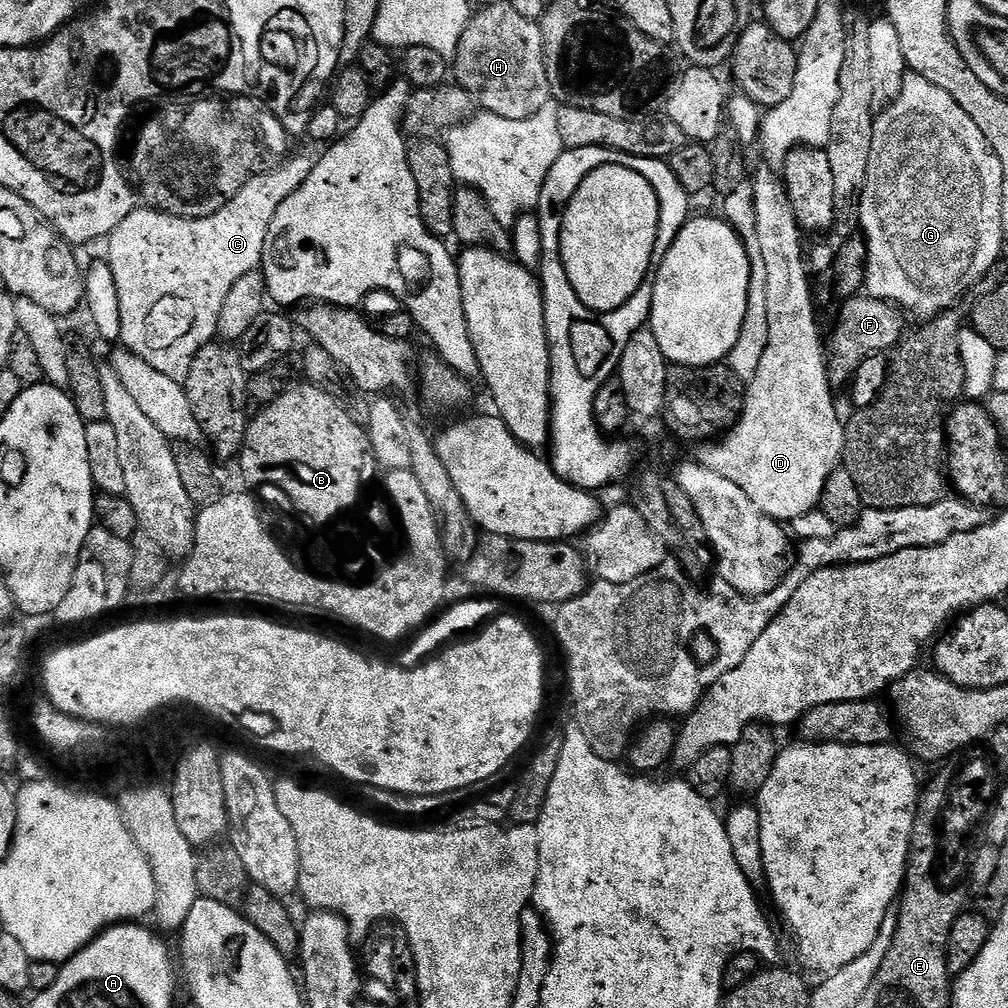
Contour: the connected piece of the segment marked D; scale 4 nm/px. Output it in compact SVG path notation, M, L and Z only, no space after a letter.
M768 168L758 169L756 177L753 180L751 177L750 188L751 184L752 208L756 211L756 228L760 231L760 256L764 259L762 271L768 299L770 342L766 354L762 354L755 381L747 385L740 421L723 438L705 443L708 445L701 450L698 460L715 474L734 482L762 513L787 522L817 511L828 480L844 459L845 421L840 420L832 401L834 385L826 363L825 345L824 348L820 345L820 324L816 321L816 300L808 281L810 268L806 263L806 248L804 252L802 229L794 218L790 198L781 177Z

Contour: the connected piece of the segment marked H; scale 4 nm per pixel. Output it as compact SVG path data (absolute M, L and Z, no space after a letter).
M493 2L469 19L454 57L454 76L455 72L455 83L467 90L483 111L498 114L498 118L530 118L553 99L543 61L540 25L522 18L506 2Z

